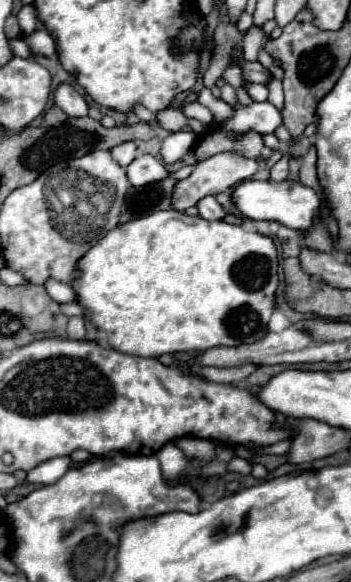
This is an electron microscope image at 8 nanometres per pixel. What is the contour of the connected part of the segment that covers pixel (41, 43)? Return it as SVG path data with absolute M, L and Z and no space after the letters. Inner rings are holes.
M40 29L40 31L34 31L32 35L26 37L28 45L30 45L30 51L36 53L36 55L54 55L56 53L56 41L54 37L46 31L46 29Z

